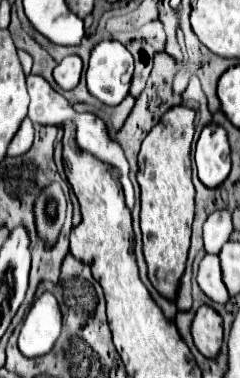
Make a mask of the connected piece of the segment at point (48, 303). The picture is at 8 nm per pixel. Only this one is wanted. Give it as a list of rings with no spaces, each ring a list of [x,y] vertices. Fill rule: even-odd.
[[[44,292],[40,298],[34,300],[22,322],[18,336],[18,350],[22,352],[22,356],[38,358],[48,354],[60,334],[60,326],[62,316],[58,302],[50,292]]]

